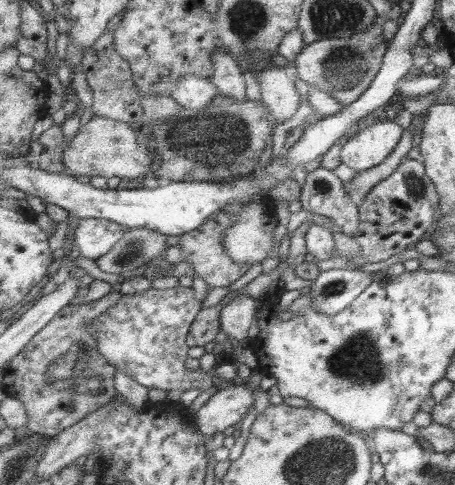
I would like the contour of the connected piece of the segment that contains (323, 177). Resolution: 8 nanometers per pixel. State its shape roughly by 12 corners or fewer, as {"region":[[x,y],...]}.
{"region":[[332,170],[307,175],[304,209],[328,217],[348,236],[358,208]]}

